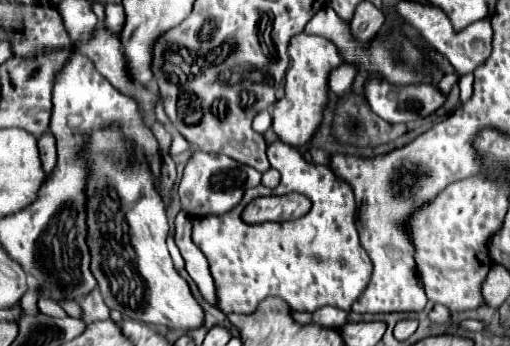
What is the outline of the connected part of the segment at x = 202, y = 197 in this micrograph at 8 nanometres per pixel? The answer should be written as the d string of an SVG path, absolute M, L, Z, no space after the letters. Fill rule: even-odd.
M193 152L189 158L183 178L179 182L179 198L181 198L181 210L189 212L191 216L207 216L207 214L225 214L237 202L243 198L243 192L247 188L259 186L261 172L255 168L249 168L241 162L231 160L223 154L205 154L205 152Z

